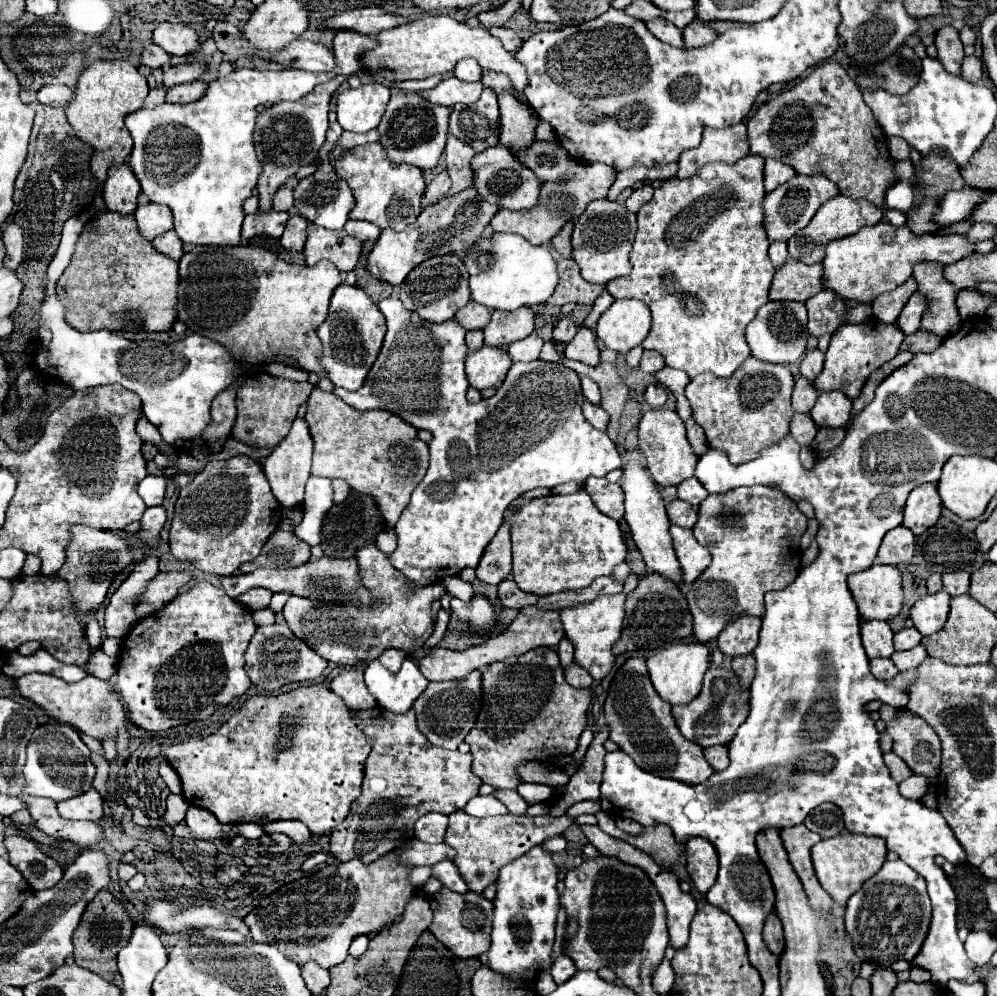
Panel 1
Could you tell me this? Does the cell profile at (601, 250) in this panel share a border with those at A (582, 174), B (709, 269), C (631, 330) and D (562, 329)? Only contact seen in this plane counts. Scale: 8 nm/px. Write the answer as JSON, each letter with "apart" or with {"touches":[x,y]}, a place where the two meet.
{"A":{"touches":[586,208]},"B":{"touches":[629,254]},"C":"apart","D":"apart"}

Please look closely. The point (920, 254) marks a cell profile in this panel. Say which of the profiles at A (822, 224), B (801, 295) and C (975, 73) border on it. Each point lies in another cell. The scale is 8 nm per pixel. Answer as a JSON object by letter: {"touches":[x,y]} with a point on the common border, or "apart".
{"A":{"touches":[848,235]},"B":{"touches":[823,275]},"C":"apart"}

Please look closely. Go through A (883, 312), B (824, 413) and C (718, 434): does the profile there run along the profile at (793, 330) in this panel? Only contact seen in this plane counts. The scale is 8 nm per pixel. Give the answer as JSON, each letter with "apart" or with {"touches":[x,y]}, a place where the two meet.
{"A":"apart","B":"apart","C":{"touches":[768,361]}}

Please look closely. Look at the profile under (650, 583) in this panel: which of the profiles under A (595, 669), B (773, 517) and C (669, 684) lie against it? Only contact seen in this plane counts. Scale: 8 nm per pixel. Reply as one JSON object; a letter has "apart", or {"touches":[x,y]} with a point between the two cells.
{"A":{"touches":[620,628]},"B":{"touches":[689,609]},"C":{"touches":[665,646]}}

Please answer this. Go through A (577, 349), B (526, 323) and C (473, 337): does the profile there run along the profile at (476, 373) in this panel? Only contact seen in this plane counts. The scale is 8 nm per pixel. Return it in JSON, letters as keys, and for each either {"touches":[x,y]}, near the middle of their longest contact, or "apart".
{"A":"apart","B":{"touches":[494,346]},"C":{"touches":[476,350]}}

